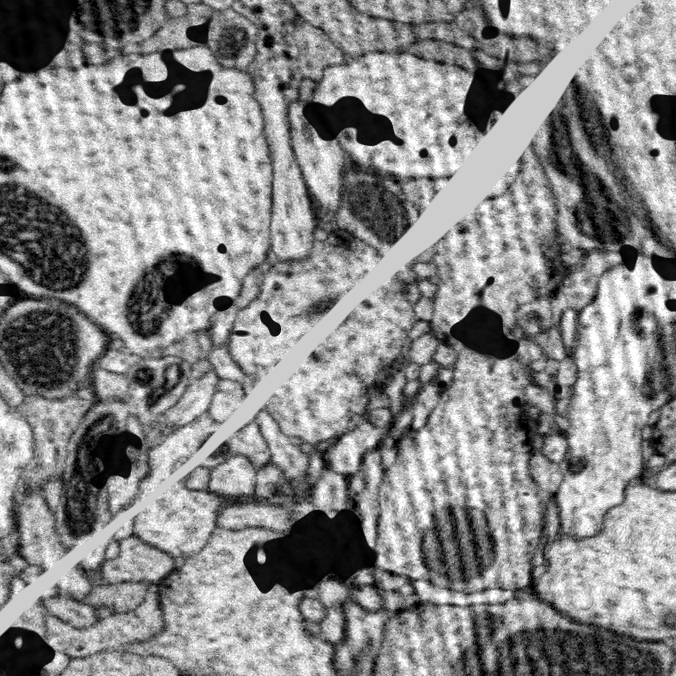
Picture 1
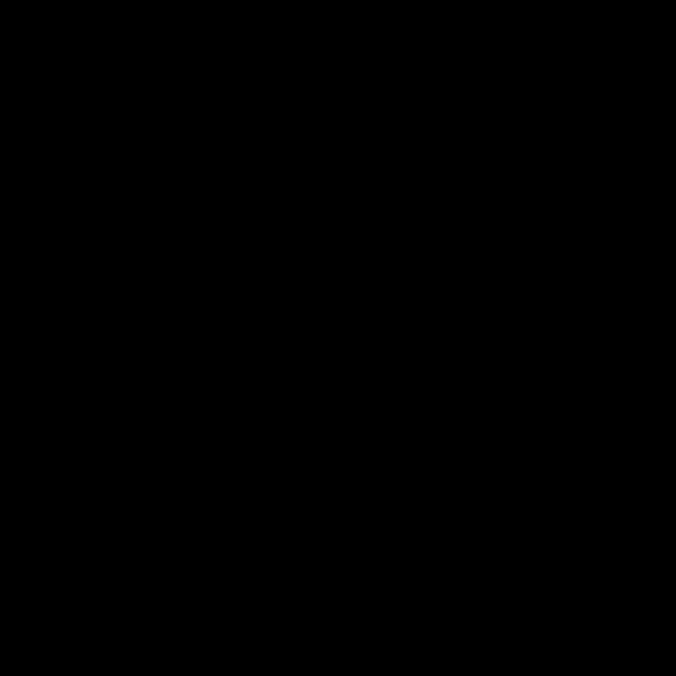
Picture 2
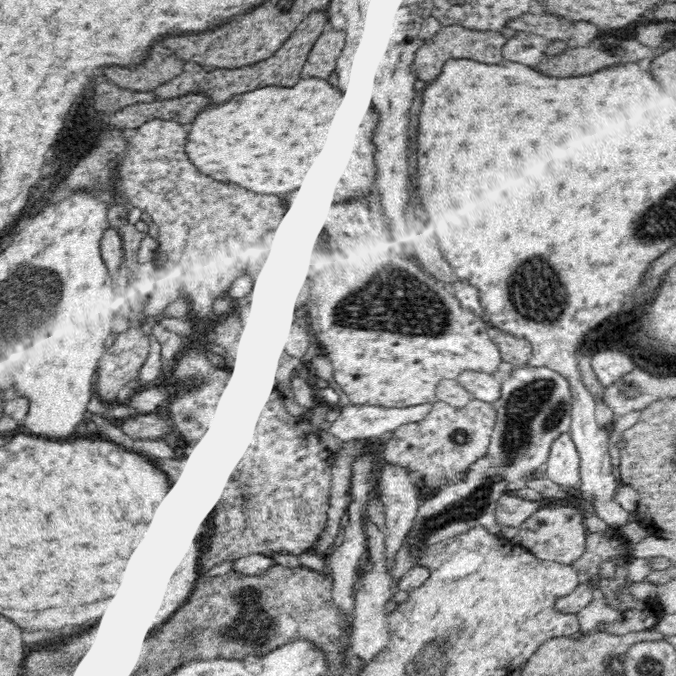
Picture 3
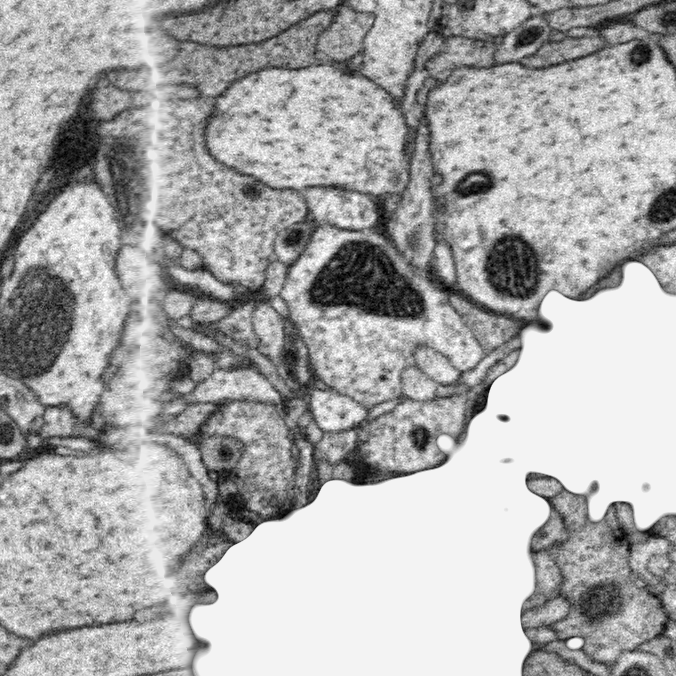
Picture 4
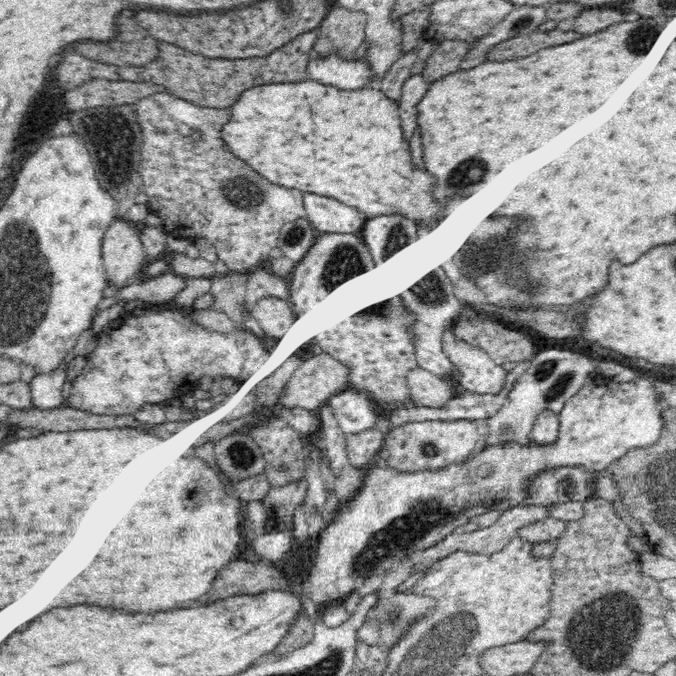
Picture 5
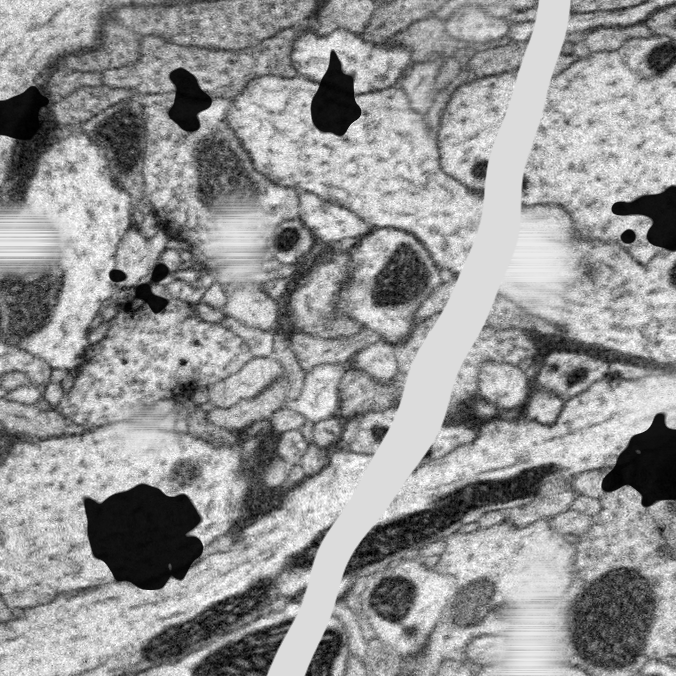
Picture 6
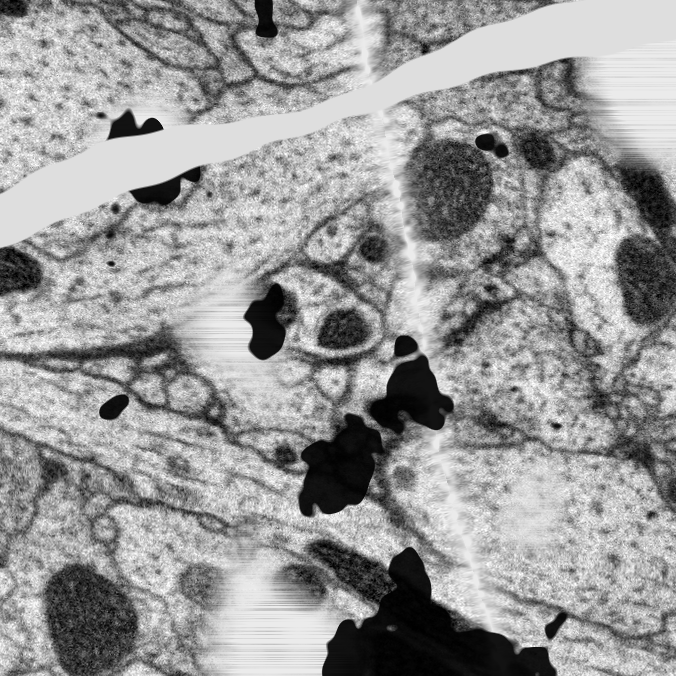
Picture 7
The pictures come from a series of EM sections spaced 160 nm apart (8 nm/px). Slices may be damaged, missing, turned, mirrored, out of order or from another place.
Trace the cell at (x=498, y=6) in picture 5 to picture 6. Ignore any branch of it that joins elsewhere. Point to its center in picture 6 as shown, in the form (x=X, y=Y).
(x=472, y=25)

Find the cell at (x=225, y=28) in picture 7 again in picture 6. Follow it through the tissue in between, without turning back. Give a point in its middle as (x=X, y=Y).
(x=421, y=83)

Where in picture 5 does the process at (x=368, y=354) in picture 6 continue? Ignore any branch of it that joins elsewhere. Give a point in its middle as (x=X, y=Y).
(x=426, y=389)

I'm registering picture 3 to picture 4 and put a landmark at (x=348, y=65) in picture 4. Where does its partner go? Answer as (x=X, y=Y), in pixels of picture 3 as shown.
(x=329, y=72)

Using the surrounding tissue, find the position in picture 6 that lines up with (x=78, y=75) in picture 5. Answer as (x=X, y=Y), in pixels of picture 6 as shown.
(x=75, y=88)

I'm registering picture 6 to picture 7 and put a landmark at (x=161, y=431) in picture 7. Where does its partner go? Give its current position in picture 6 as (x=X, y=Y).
(x=534, y=434)

